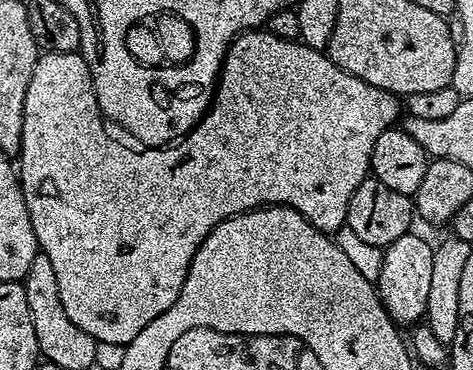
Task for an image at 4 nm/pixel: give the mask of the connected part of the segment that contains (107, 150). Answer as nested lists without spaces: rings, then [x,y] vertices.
[[[257,29],[254,31],[241,31],[236,36],[236,40],[228,46],[228,51],[224,54],[224,63],[220,66],[220,78],[216,80],[216,90],[212,93],[212,102],[207,104],[204,115],[199,123],[192,128],[186,135],[181,135],[171,145],[163,147],[149,147],[147,149],[136,149],[140,151],[131,151],[128,147],[123,147],[116,139],[111,139],[108,136],[109,128],[106,126],[105,120],[100,114],[100,106],[96,100],[94,93],[94,85],[92,78],[88,72],[88,66],[83,55],[71,51],[70,53],[62,53],[61,51],[50,51],[41,54],[34,65],[34,73],[30,77],[30,85],[26,89],[26,105],[22,113],[22,141],[20,142],[20,154],[18,156],[18,178],[20,188],[24,194],[26,201],[26,209],[30,213],[30,225],[34,225],[34,233],[36,234],[36,246],[46,257],[50,257],[50,266],[54,268],[54,273],[58,277],[58,293],[62,296],[62,305],[66,309],[66,317],[70,317],[70,321],[74,321],[74,325],[78,325],[78,329],[82,329],[86,333],[90,333],[90,337],[94,337],[97,343],[122,343],[127,345],[130,341],[134,341],[134,337],[138,337],[138,333],[142,333],[142,329],[146,329],[146,325],[150,325],[150,321],[154,321],[154,317],[158,317],[162,313],[166,313],[166,309],[170,309],[170,305],[174,305],[174,301],[178,301],[178,293],[182,289],[182,285],[188,276],[188,270],[192,264],[192,258],[196,255],[196,251],[202,245],[202,241],[208,234],[214,230],[217,225],[227,219],[233,219],[235,215],[243,215],[245,213],[255,212],[263,203],[273,203],[273,208],[289,207],[294,209],[304,220],[310,225],[314,225],[317,229],[325,233],[335,233],[345,226],[348,222],[348,196],[363,179],[369,178],[370,164],[372,162],[372,146],[374,141],[378,141],[378,137],[387,127],[393,126],[401,118],[400,115],[401,100],[397,96],[390,94],[389,91],[378,89],[374,85],[370,85],[366,81],[362,81],[358,77],[348,75],[338,65],[334,65],[334,61],[328,58],[323,51],[315,51],[307,45],[295,39],[283,39],[282,37],[274,37],[274,33],[270,33],[266,29]]]

